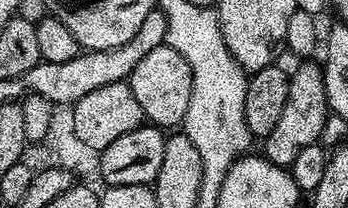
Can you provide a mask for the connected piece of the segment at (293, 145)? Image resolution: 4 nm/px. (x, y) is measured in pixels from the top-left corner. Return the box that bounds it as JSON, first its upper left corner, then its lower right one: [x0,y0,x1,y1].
[262,60,330,168]

